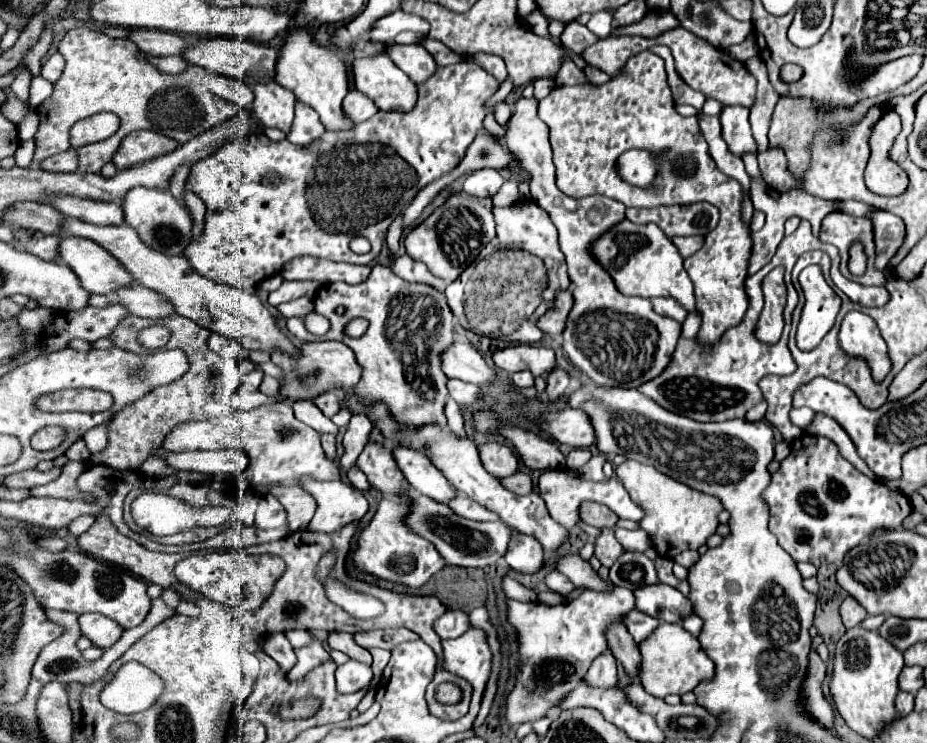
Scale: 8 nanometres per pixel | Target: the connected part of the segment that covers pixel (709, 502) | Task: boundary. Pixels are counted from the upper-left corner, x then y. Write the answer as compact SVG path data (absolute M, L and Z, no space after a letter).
M624 461L614 469L616 477L622 481L630 497L640 505L646 507L646 519L640 521L642 529L654 539L654 549L660 557L674 559L678 553L686 549L698 549L706 543L710 535L718 529L718 515L724 511L722 503L714 495L706 495L696 491L664 473L656 467L642 465L638 461Z

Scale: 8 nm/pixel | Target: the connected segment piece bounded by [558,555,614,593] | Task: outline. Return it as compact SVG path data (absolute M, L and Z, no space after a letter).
M566 555L558 561L558 571L564 573L576 587L592 589L600 593L608 593L614 589L610 579L602 579L588 561L584 561L580 555Z

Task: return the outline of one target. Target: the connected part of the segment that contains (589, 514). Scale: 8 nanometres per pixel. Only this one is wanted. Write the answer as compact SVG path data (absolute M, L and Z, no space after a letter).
M582 503L580 517L586 525L594 525L600 529L602 527L614 529L618 523L618 515L614 511L610 511L606 505L596 505L596 503Z

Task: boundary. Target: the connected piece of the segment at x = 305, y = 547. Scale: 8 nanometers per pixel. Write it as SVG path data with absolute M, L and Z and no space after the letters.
M352 521L352 523L348 523L342 529L332 531L332 533L294 531L294 533L290 533L278 541L262 543L262 545L254 545L250 549L244 549L252 555L274 553L274 555L280 555L286 563L286 571L284 571L282 579L276 583L270 599L266 599L260 607L262 611L268 611L268 603L270 603L270 635L272 633L284 633L286 629L322 629L322 631L350 631L350 633L370 631L370 629L386 629L386 615L380 615L378 619L360 619L358 621L352 615L346 615L346 611L342 611L334 603L330 603L322 591L322 585L318 585L318 581L314 579L314 567L318 565L318 559L322 557L322 551L326 551L326 547L338 547L338 567L336 569L340 575L342 565L346 565L350 541L356 533L358 523L360 521Z

